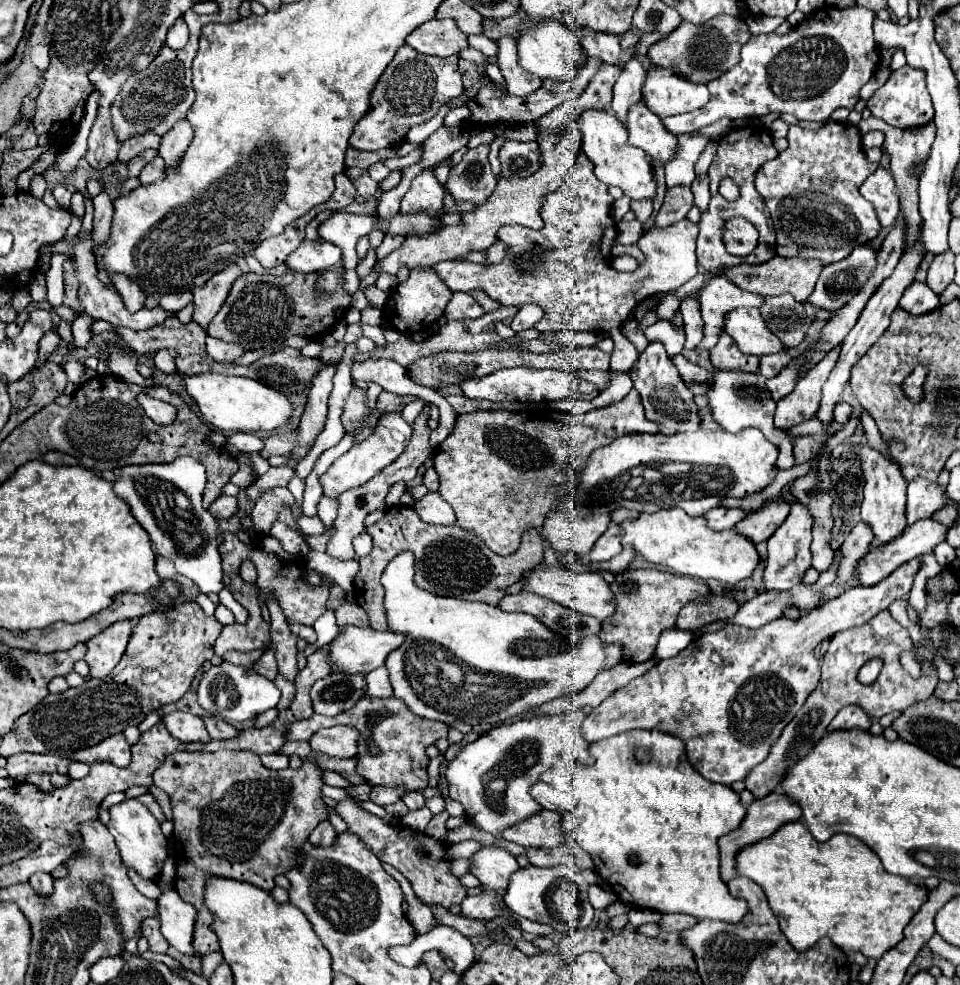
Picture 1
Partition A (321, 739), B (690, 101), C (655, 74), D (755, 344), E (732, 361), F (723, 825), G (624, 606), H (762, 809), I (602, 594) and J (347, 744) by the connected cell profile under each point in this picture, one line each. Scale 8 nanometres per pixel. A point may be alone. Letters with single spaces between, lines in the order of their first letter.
A J
B C
D
E
F
G
H
I

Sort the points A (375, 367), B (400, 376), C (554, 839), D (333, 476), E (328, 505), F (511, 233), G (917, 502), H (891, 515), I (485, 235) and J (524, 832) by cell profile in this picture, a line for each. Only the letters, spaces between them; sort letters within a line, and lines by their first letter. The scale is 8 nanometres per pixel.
A B
C J
D
E
F
G
H
I

